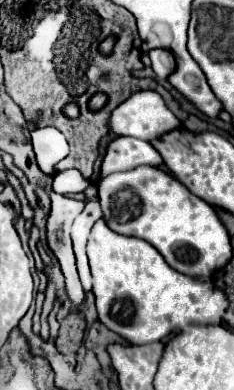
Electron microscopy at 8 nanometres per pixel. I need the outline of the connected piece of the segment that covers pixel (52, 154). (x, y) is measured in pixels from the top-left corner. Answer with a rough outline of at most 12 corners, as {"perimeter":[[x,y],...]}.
{"perimeter":[[54,127],[30,133],[39,168],[47,175],[69,154]]}

